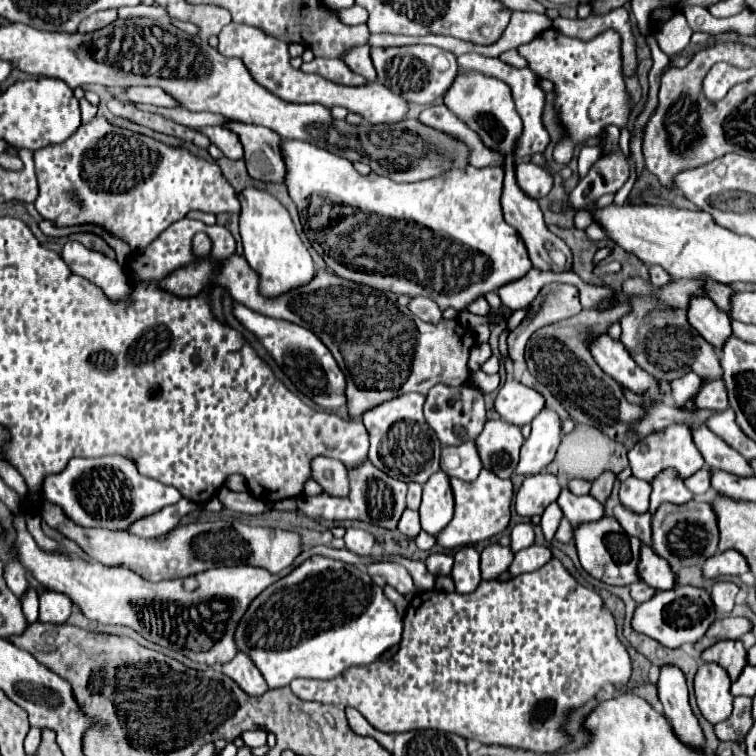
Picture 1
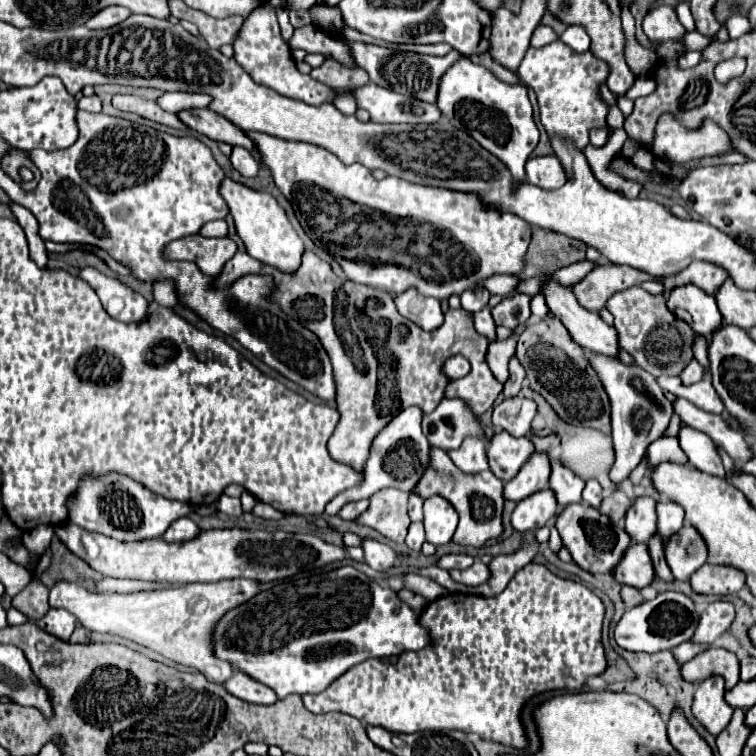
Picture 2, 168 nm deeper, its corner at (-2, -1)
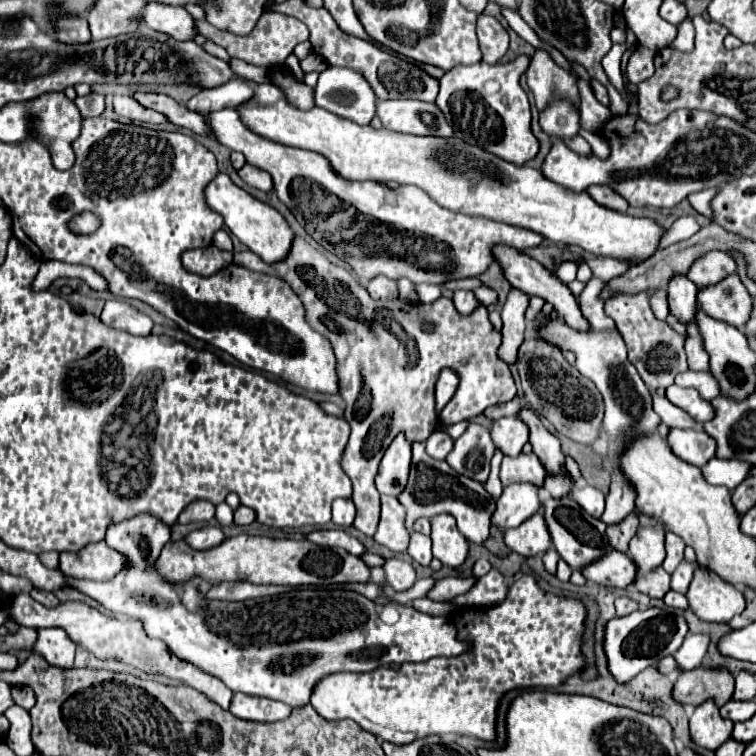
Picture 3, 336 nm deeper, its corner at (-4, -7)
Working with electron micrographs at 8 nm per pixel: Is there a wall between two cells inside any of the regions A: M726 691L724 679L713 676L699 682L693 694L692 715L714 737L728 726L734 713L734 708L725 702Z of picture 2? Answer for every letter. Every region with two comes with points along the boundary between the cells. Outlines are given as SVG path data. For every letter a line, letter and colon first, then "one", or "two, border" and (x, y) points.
A: one

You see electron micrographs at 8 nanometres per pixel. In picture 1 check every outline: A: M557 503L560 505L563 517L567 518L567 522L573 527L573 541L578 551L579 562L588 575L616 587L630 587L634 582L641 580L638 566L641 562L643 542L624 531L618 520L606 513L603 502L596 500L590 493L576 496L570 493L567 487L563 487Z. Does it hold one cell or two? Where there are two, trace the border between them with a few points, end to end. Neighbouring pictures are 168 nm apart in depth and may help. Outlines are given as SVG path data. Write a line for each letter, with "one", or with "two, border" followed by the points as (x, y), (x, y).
A: two, border (607, 514), (596, 521), (586, 521), (573, 527)

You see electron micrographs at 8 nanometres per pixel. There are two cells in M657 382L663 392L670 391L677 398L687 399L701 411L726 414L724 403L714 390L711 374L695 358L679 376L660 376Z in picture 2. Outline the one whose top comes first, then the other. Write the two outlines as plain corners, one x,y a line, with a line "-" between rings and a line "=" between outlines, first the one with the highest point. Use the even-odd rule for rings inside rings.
693,358
688,366
684,368
684,371
680,373
680,380
685,384
697,383
704,378
705,374
708,372
705,371
704,367
=
709,373
705,374
704,378
697,383
685,384
679,376
660,376
657,378
657,382
663,392
670,391
677,398
687,399
701,411
716,415
726,414
724,403
716,394

